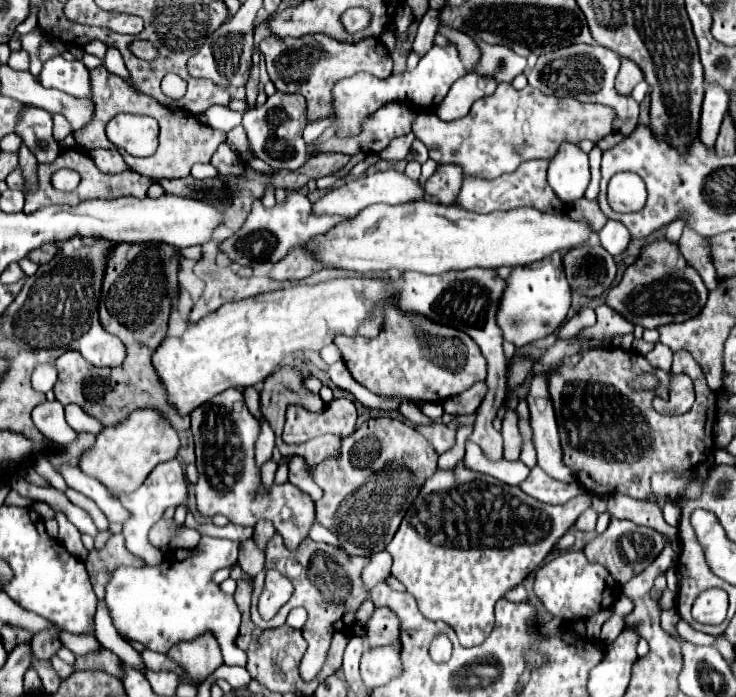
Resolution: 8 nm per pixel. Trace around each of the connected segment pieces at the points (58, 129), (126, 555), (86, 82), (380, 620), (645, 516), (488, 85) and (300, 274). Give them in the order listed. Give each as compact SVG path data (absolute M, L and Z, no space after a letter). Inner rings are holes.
M54 115L52 121L54 121L54 139L56 139L56 141L62 141L64 137L68 137L68 135L72 133L72 129L70 129L68 121L64 121L64 117Z
M112 535L106 549L102 551L92 551L88 561L88 571L90 571L90 577L92 577L92 587L94 587L94 593L98 597L98 601L104 599L104 591L106 591L106 585L112 577L112 571L120 565L130 565L130 567L142 567L144 561L134 557L126 547L124 547L124 537L122 535Z
M52 57L44 63L40 73L44 87L60 89L72 97L88 99L92 95L90 89L90 71L82 61L66 61L64 57Z
M376 609L372 619L368 621L368 633L366 639L372 647L380 647L380 645L390 645L394 641L398 641L400 637L400 625L398 625L398 617L390 611L390 609Z
M616 495L608 499L608 513L618 519L628 519L634 521L636 525L646 525L650 529L656 529L658 533L664 533L672 541L678 539L678 527L666 525L662 511L656 503L644 503L626 495Z
M468 73L450 87L448 95L436 107L436 115L440 119L450 119L450 121L464 117L470 111L472 103L478 101L480 97L494 93L496 85L498 85L496 79L492 79L490 75Z
M292 249L284 259L274 263L268 277L276 281L300 281L312 275L312 257L304 249Z

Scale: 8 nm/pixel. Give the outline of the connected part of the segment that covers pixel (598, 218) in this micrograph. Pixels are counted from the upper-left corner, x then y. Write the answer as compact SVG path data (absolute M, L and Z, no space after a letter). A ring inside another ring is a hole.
M586 197L574 201L574 203L570 205L568 215L570 215L572 219L576 219L576 221L582 219L582 221L590 223L590 229L594 229L594 231L600 231L600 229L606 225L606 221L608 221L608 219L604 217L604 213L600 211L598 201L588 201Z

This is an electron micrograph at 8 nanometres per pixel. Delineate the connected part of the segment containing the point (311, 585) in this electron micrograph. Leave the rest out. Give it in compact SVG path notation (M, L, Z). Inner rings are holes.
M276 533L272 537L272 541L268 543L266 549L266 569L274 569L280 565L282 575L286 575L292 585L294 585L294 595L290 597L290 601L276 613L274 619L264 621L256 609L258 603L258 595L262 591L264 585L264 573L258 573L254 577L254 591L252 591L252 621L258 627L276 627L276 625L284 625L286 615L292 607L304 607L308 611L308 621L302 627L302 635L308 644L308 648L304 654L304 659L300 663L300 675L304 681L312 681L316 677L316 673L322 669L324 661L326 661L326 653L330 649L330 641L332 635L336 631L344 631L344 629L336 629L336 625L340 621L344 621L346 615L354 615L358 611L358 607L364 603L364 599L368 599L366 589L362 589L360 583L360 575L362 569L370 563L368 557L350 557L348 553L344 553L344 549L328 545L328 543L316 543L306 539L300 549L296 549L296 553L288 553L284 549L284 541L282 537ZM358 577L358 579L354 579Z

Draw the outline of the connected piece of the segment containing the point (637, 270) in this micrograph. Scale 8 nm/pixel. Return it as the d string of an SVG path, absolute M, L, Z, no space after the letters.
M662 239L642 249L636 263L632 263L626 269L622 281L608 291L606 305L616 309L634 325L656 329L658 325L664 325L664 323L676 323L678 313L682 315L682 311L686 313L692 311L694 315L694 311L706 305L706 299L708 299L708 289L704 281L680 255L678 245Z

